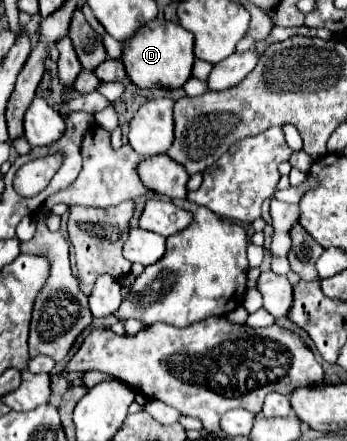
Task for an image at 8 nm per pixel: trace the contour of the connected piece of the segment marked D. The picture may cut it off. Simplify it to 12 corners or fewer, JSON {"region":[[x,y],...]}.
{"region":[[151,21],[123,47],[137,87],[179,89],[195,63],[193,35]]}

